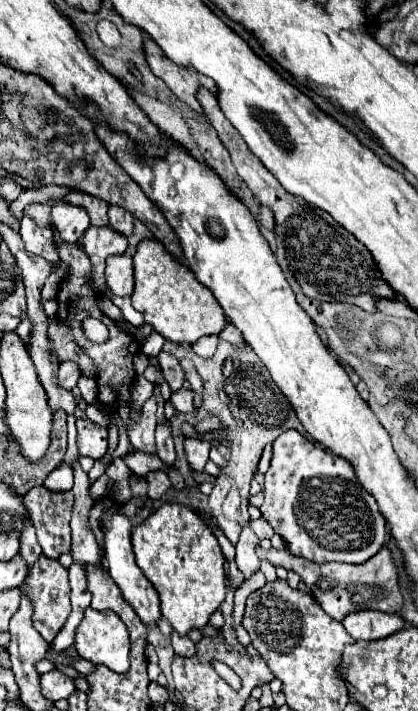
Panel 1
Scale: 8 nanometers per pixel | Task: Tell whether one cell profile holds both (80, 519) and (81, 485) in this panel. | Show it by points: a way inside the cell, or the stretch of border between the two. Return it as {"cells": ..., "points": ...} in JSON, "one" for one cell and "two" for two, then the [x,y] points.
{"cells":"one","points":[[82,502]]}

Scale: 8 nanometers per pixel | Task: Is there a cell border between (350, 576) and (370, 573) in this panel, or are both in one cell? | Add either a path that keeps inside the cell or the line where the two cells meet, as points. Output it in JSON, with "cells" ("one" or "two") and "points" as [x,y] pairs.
{"cells":"one","points":[[360,572]]}

